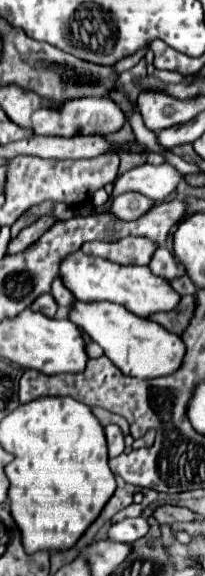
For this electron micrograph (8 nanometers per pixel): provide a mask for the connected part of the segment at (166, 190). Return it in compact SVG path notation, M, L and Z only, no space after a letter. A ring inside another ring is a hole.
M168 163L162 165L140 165L130 171L126 171L118 181L114 183L114 195L126 193L126 191L138 191L156 203L166 201L178 187L178 183L184 179L184 175L174 169Z

